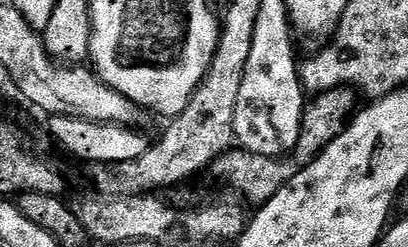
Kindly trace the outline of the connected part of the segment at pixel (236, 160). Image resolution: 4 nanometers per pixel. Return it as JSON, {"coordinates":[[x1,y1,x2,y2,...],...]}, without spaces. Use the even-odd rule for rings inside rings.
{"coordinates":[[334,87,328,91,320,91,312,99,315,100,312,103,310,100,303,108,303,124,299,130,299,140,295,149,286,157,274,159,252,151,232,149,223,152,215,160,213,172,215,171,216,177,227,186,224,188,238,193,248,204,268,203,298,173,299,168,306,167,316,155,320,155,343,132,345,124,352,118,353,112,356,110,357,95,349,87]]}

